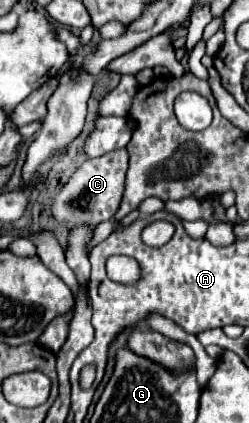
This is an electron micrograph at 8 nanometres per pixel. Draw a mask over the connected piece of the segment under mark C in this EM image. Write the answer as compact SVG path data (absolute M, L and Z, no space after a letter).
M118 149L112 153L106 153L104 157L96 157L86 161L62 187L58 197L54 199L52 213L58 221L68 223L68 229L80 223L98 225L102 221L108 221L118 211L122 193L124 193L124 177L128 169L128 149Z

